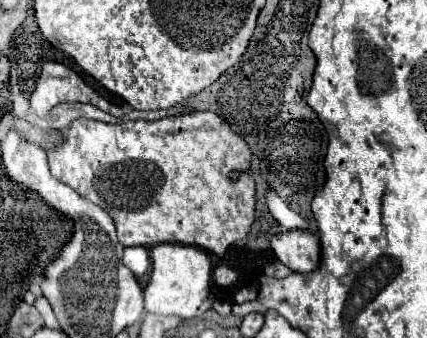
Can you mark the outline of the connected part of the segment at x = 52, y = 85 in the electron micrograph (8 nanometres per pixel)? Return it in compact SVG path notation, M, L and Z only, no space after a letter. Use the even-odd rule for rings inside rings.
M45 62L35 82L35 88L29 96L29 106L37 116L43 116L55 104L61 102L87 102L117 118L123 116L123 110L119 106L113 106L103 96L99 96L93 88L89 88L79 78L79 74L75 74L73 70L69 70L59 62Z

